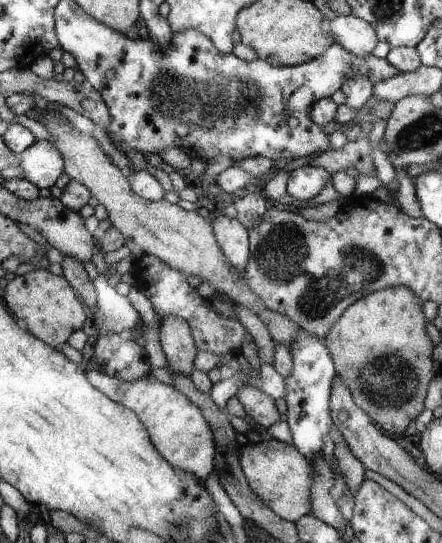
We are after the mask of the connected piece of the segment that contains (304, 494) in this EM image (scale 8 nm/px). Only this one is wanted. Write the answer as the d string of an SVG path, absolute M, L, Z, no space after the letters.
M277 439L240 447L241 468L252 492L283 520L295 523L301 516L311 515L311 490L314 489L314 471L311 462L298 447Z

